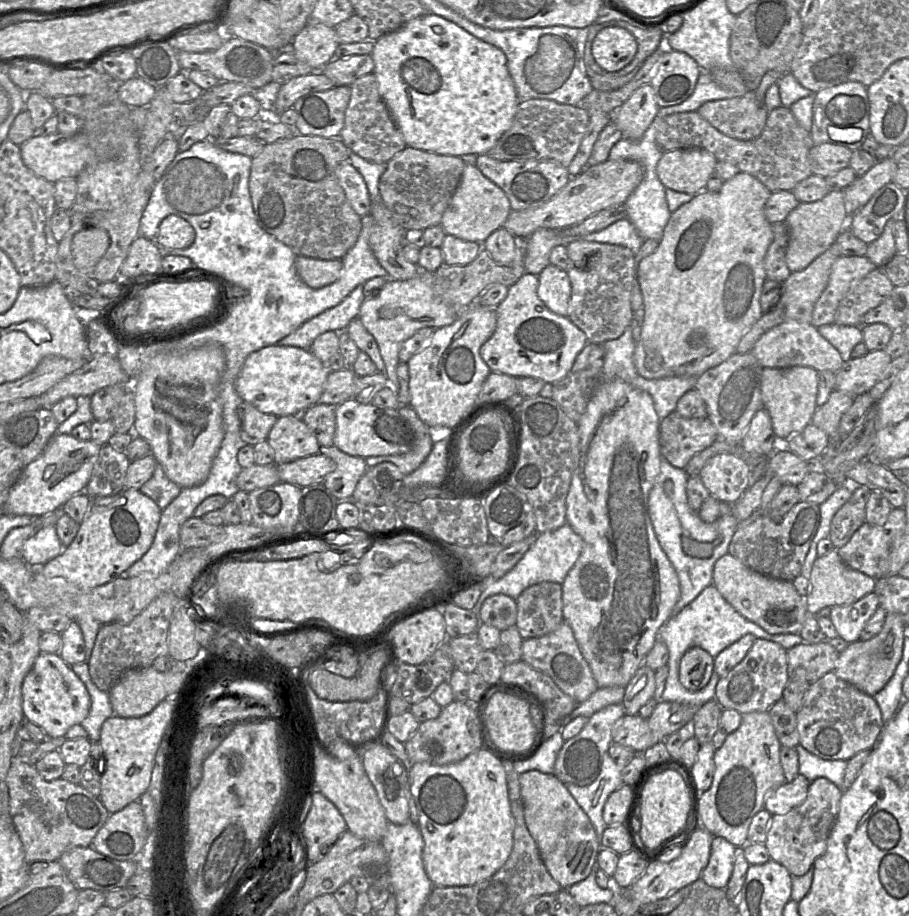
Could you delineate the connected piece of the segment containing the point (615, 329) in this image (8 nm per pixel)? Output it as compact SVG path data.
M580 239L568 243L566 250L571 283L568 318L585 333L588 343L602 344L619 338L633 320L631 297L635 254L623 246Z

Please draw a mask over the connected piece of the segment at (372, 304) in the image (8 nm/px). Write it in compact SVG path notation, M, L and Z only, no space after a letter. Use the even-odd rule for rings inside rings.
M421 271L409 280L388 279L376 297L367 298L358 314L363 326L375 338L385 363L384 374L398 394L397 366L399 350L404 341L422 328L441 328L450 325L463 310L455 310L446 304L433 290L433 273Z

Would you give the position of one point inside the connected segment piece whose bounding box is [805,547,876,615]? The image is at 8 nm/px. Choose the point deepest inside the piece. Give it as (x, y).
(832, 582)

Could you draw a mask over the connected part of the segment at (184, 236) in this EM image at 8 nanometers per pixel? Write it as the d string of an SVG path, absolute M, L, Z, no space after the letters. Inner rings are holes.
M168 215L160 225L158 243L167 249L184 249L195 240L195 230L189 222L177 215Z

